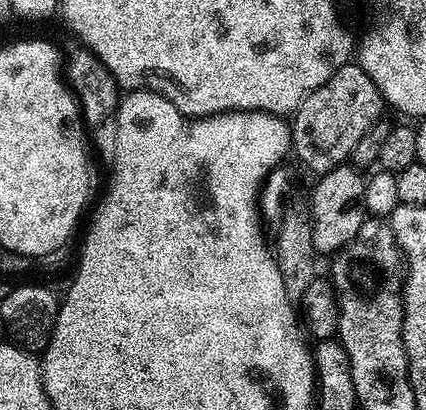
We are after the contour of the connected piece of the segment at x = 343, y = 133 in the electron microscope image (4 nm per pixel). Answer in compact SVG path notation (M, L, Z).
M357 63L342 65L292 114L290 139L293 156L298 156L314 175L332 171L351 156L364 133L383 116L384 102L376 83Z

